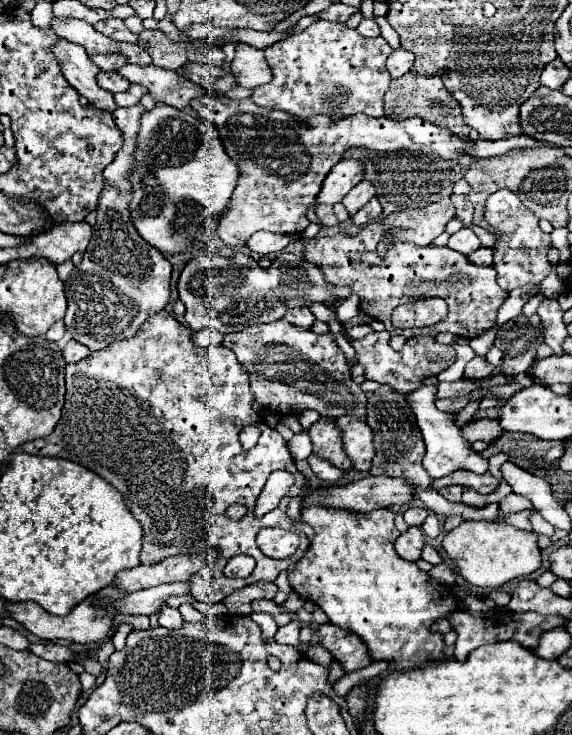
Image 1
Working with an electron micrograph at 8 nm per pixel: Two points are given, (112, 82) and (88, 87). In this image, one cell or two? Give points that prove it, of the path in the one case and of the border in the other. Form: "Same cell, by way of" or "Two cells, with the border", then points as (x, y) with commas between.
Two cells, with the border (101, 72), (96, 77), (97, 82), (102, 89), (113, 94)

